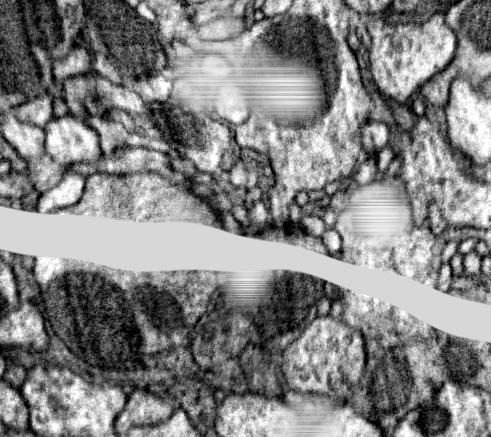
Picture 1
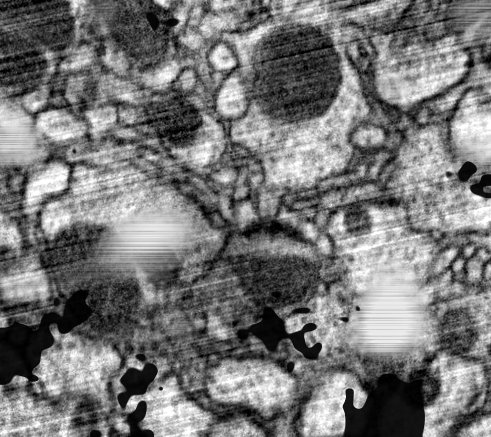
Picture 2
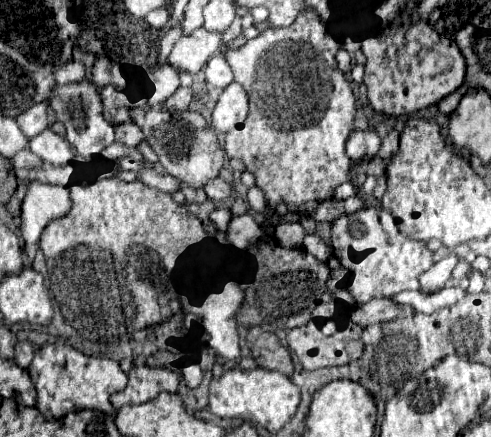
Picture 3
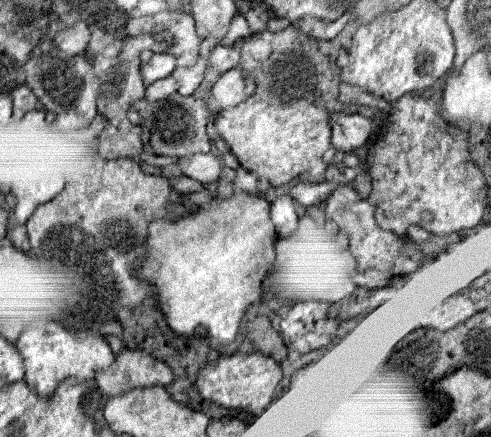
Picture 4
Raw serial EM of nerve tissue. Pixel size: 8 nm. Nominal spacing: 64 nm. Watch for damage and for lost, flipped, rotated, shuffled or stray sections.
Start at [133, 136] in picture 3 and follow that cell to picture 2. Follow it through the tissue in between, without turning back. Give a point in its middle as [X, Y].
[127, 116]

